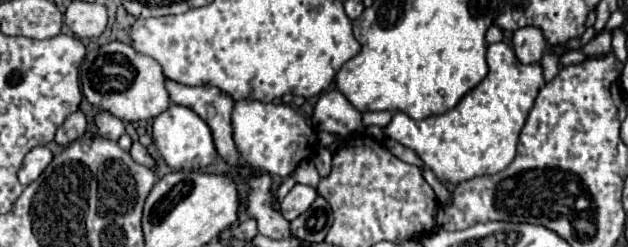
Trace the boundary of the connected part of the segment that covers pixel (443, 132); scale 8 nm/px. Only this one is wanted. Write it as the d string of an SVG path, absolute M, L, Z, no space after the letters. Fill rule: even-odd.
M504 41L488 45L486 63L488 75L470 89L452 111L420 121L406 113L394 113L386 129L368 127L368 133L376 139L382 139L386 133L386 137L414 149L424 165L430 167L440 181L450 185L506 169L516 157L520 129L524 127L534 99L544 85L544 75L540 63L522 65Z

